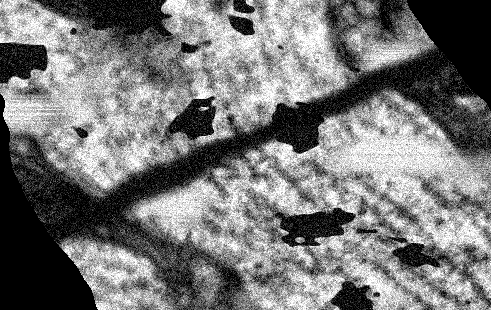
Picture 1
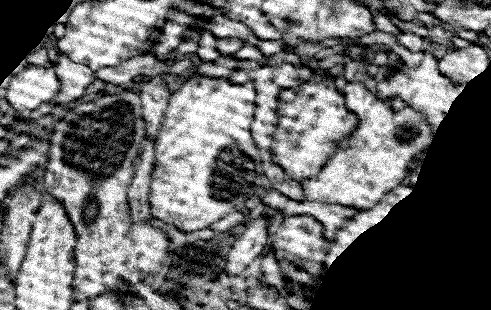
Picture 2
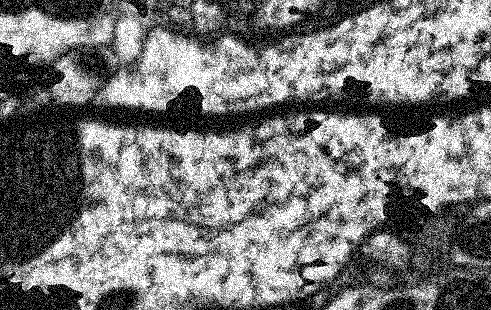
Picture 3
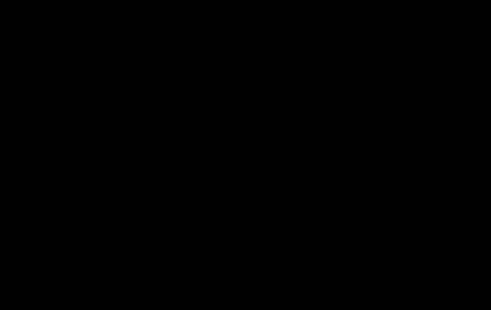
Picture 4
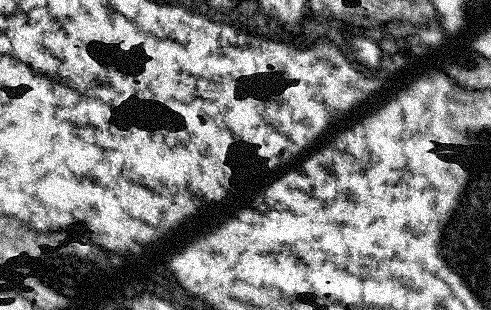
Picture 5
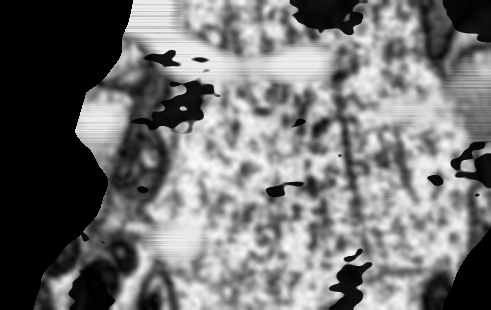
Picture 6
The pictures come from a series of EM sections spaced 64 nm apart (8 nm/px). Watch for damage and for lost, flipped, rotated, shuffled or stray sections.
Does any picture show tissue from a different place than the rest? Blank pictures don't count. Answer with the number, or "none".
2

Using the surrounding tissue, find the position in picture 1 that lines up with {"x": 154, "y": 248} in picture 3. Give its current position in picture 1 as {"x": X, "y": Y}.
{"x": 109, "y": 117}

